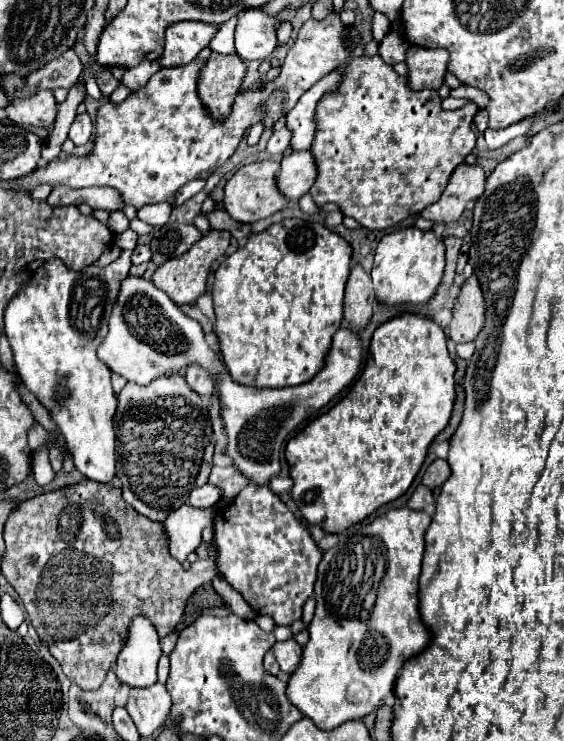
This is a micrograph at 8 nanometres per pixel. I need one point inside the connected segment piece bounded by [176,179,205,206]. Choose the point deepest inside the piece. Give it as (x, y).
(189, 190)

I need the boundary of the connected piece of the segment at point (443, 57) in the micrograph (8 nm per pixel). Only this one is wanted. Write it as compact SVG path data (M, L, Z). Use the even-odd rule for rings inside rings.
M410 47L406 55L408 63L408 81L416 91L422 89L438 89L444 83L444 75L448 73L448 51L446 49L424 49Z

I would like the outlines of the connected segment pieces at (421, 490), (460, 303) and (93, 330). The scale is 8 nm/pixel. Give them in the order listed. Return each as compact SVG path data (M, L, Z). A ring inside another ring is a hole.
M418 485L416 491L414 491L414 495L408 501L408 507L410 509L416 509L416 511L422 509L422 511L428 511L428 513L434 511L434 505L436 505L434 491L428 489L428 487L424 487L424 485Z
M472 275L462 285L460 295L454 303L452 323L448 327L450 337L456 343L474 341L476 335L480 333L480 329L484 327L484 313L486 313L484 295L482 295L482 289L480 289L476 275Z
M122 251L120 257L106 267L88 265L82 267L80 271L68 269L64 261L58 257L48 259L42 267L38 267L32 273L32 279L18 289L18 293L12 297L12 301L4 311L4 331L10 341L16 371L22 377L22 383L40 399L42 405L50 409L54 423L58 425L58 429L66 439L76 469L88 479L98 483L108 483L116 475L116 457L114 457L116 435L112 423L112 415L116 411L116 395L110 385L110 369L98 359L96 349L108 331L108 317L120 293L120 283L122 279L128 277L128 269L132 265L130 255L132 251ZM62 377L68 377L70 397L62 399L62 403L56 403L52 395Z

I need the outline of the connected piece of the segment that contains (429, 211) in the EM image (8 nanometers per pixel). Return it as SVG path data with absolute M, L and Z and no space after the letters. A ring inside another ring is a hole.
M458 165L444 189L442 197L426 207L420 215L432 223L454 223L462 217L470 201L480 199L484 193L486 175L480 165Z

